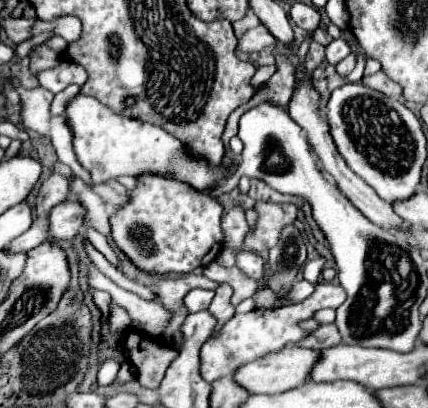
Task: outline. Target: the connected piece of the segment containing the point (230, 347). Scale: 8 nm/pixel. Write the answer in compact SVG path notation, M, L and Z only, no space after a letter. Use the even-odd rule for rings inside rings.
M320 281L316 285L314 293L308 299L304 299L302 303L288 305L288 307L282 307L282 309L254 309L250 313L234 315L230 321L226 321L226 325L218 331L218 335L210 337L202 345L202 353L200 353L202 377L206 377L208 383L222 379L222 377L232 377L234 371L240 369L242 365L246 365L246 363L250 363L258 357L264 357L268 353L280 351L286 345L298 343L300 339L310 335L310 331L304 331L300 327L302 321L312 319L314 313L324 309L324 307L332 307L332 309L340 307L344 303L344 299L346 299L346 293L340 285Z

